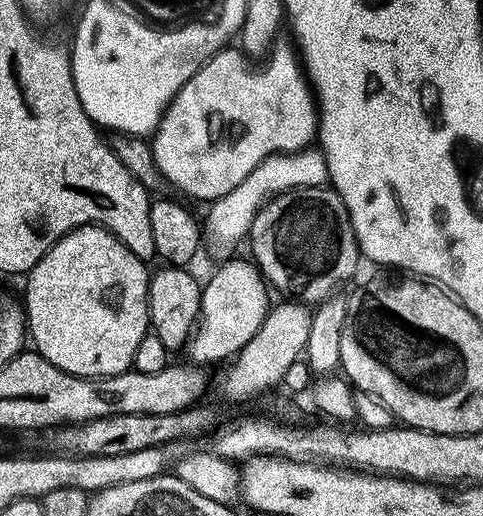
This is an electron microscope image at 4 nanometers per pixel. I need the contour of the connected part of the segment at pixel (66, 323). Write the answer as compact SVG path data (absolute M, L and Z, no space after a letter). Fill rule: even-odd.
M98 224L79 226L76 230L70 230L64 238L55 241L53 248L49 248L49 252L45 252L42 260L26 275L25 281L27 281L27 298L25 297L27 332L30 345L35 352L39 353L50 364L55 365L57 369L71 373L75 377L105 378L132 369L132 362L138 345L141 344L142 338L149 333L151 317L149 316L149 300L147 297L149 296L151 274L149 273L148 263L142 262L137 256L133 256L131 249L125 244L121 244L121 240L116 234L109 233L105 227Z

